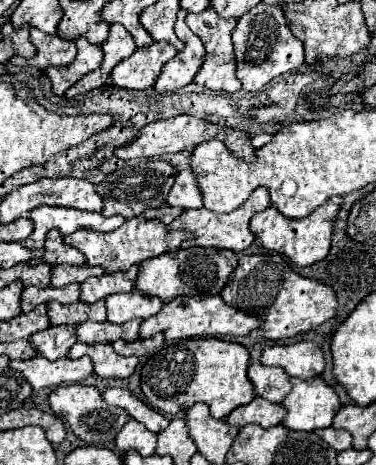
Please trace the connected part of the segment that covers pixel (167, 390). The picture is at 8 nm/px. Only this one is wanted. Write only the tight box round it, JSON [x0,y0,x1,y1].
[142,339,254,419]

